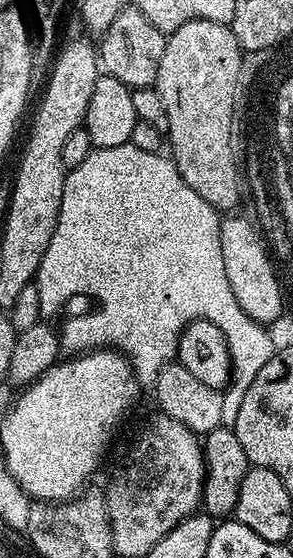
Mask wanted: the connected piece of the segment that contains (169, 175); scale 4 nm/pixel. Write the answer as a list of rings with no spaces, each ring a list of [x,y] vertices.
[[[129,143],[124,146],[95,148],[88,154],[88,158],[84,158],[84,162],[80,162],[80,166],[69,169],[66,173],[64,198],[60,202],[60,218],[56,222],[52,242],[48,242],[44,262],[40,262],[40,270],[36,277],[38,293],[40,294],[40,310],[43,317],[54,318],[50,316],[56,315],[58,311],[61,313],[66,307],[68,298],[72,298],[72,294],[84,294],[96,303],[93,310],[75,315],[63,328],[60,328],[61,347],[65,351],[67,348],[67,353],[81,354],[109,346],[111,349],[123,353],[126,359],[130,361],[139,385],[152,386],[156,382],[160,370],[177,357],[178,343],[187,324],[194,320],[207,320],[220,326],[220,330],[228,342],[233,387],[236,386],[238,390],[244,390],[248,386],[252,386],[252,378],[256,378],[256,374],[260,374],[260,368],[264,366],[264,362],[268,362],[274,357],[276,343],[274,344],[273,338],[266,333],[269,332],[267,325],[259,324],[258,321],[253,320],[242,309],[240,302],[236,302],[236,298],[232,294],[232,286],[228,286],[228,274],[224,274],[224,254],[220,254],[219,223],[219,213],[211,204],[204,202],[204,198],[200,198],[200,194],[196,194],[196,190],[192,190],[192,186],[188,186],[188,182],[184,182],[184,178],[178,172],[178,167],[174,165],[174,161],[169,155],[149,152],[148,150],[136,150],[136,146]]]

